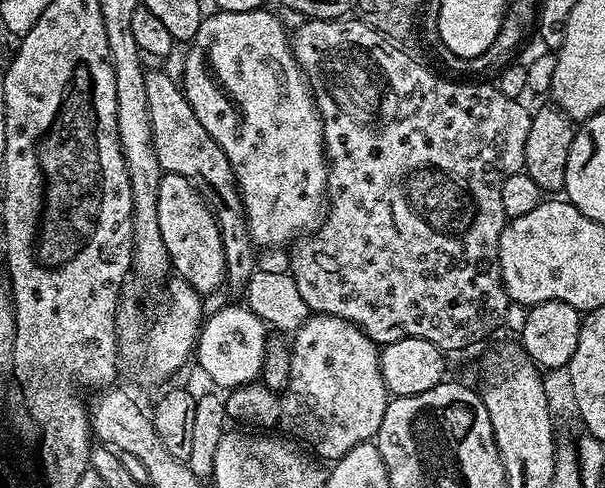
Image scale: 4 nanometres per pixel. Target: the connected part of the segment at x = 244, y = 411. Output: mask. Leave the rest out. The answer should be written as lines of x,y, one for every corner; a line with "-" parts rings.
310,314
309,318
291,335
293,345
288,348
289,381
287,389
278,392
254,381
228,392
225,399
225,414
230,420
250,423
250,428
276,432
278,427
286,436
294,435
298,444
304,445
318,460
336,461
343,458
355,445
368,443
383,425
383,413
391,398
385,388
381,373
381,353
378,344
372,343
351,321
343,317

